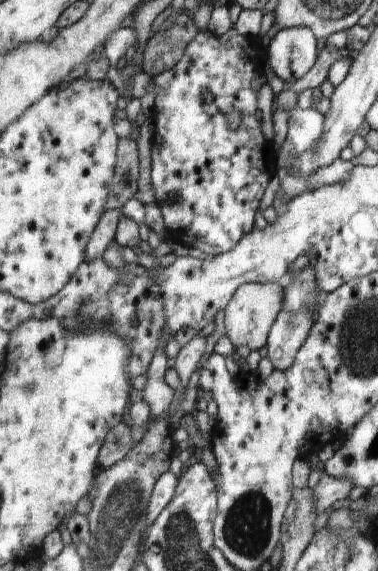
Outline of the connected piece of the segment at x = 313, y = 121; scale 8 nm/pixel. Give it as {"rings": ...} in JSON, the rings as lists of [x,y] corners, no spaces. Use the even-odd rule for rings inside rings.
{"rings":[[[296,106],[287,111],[287,135],[283,145],[278,149],[280,168],[285,170],[289,160],[302,151],[314,148],[323,131],[323,114],[314,106],[301,109]]]}

